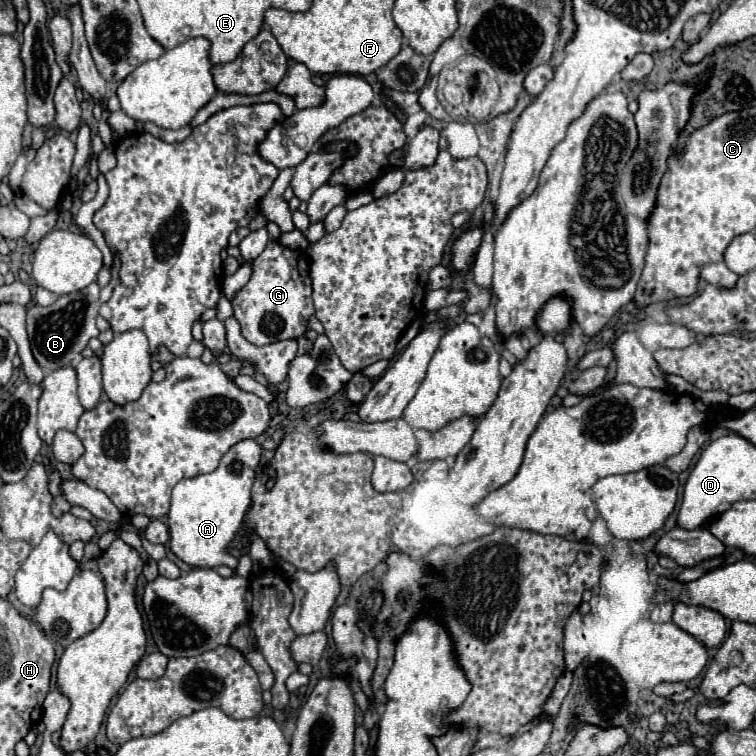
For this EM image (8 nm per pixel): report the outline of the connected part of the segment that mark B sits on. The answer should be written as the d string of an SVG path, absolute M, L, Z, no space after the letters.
M94 282L88 288L80 292L72 292L66 296L60 296L52 306L38 306L34 304L26 312L26 322L28 322L28 336L32 344L32 354L36 356L36 362L46 370L58 370L68 364L72 364L72 358L80 354L88 340L98 336L100 330L96 328L96 318L98 318L98 308L102 306L100 302L100 286Z

